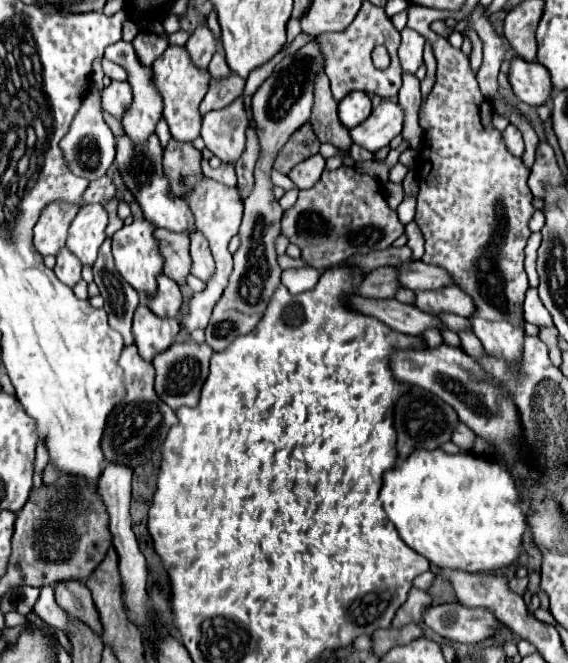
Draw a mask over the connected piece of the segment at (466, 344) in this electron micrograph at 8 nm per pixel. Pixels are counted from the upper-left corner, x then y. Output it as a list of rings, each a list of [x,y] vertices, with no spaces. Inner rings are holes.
[[[461,330],[459,332],[459,338],[461,338],[461,346],[463,350],[473,356],[473,358],[481,358],[485,354],[483,350],[483,344],[477,340],[477,336],[473,334],[473,330]]]

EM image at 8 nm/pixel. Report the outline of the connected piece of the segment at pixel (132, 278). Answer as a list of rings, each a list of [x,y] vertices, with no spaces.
[[[135,218],[131,224],[125,224],[121,230],[113,234],[113,258],[119,274],[139,292],[153,294],[157,290],[157,276],[163,272],[163,256],[159,252],[159,244],[153,236],[155,226],[147,218]]]

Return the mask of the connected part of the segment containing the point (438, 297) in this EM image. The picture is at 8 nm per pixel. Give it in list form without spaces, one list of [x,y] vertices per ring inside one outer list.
[[[457,286],[415,292],[415,306],[427,314],[453,312],[465,318],[469,318],[475,312],[473,300],[465,292],[459,292]]]

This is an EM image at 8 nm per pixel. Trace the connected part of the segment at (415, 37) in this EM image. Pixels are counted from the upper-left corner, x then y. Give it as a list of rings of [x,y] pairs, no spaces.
[[[411,28],[401,30],[401,46],[399,46],[399,62],[403,74],[415,74],[417,68],[423,64],[423,48],[425,38]]]

